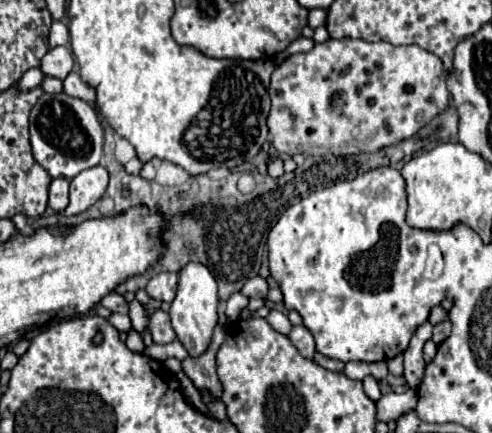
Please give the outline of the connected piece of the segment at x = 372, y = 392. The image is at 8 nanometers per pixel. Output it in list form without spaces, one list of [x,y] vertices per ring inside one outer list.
[[[364,377],[364,393],[368,393],[368,397],[372,397],[372,401],[380,399],[380,389],[378,389],[378,381],[374,377]]]

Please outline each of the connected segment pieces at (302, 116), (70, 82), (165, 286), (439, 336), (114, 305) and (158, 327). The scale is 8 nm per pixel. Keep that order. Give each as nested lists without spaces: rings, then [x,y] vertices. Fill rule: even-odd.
[[[330,39],[318,43],[312,51],[292,55],[278,65],[272,73],[270,99],[272,111],[268,129],[274,149],[280,155],[302,153],[324,157],[376,153],[412,137],[448,107],[448,89],[440,57],[418,45],[394,47],[386,41],[366,43],[362,39]]]
[[[70,71],[62,83],[64,83],[64,93],[68,93],[72,97],[80,97],[80,99],[88,101],[90,105],[94,105],[94,101],[96,101],[94,89],[88,87],[88,85],[84,85],[82,79],[80,79],[80,75],[76,71]]]
[[[158,273],[154,275],[148,285],[146,285],[146,293],[156,299],[156,301],[172,301],[174,293],[176,293],[176,281],[178,281],[178,275],[176,273]]]
[[[444,321],[444,323],[440,323],[440,325],[436,325],[434,327],[434,335],[432,335],[432,341],[436,343],[436,345],[440,345],[448,335],[450,335],[450,331],[452,331],[452,325],[450,325],[450,321]]]
[[[108,293],[106,297],[102,297],[100,305],[104,305],[106,309],[110,309],[112,313],[122,313],[122,315],[128,313],[128,303],[126,303],[126,299],[120,297],[118,293]]]
[[[158,309],[158,311],[152,313],[150,323],[148,323],[148,331],[152,333],[154,343],[160,343],[160,345],[172,343],[176,339],[176,333],[174,333],[174,329],[170,325],[170,317],[162,309]]]

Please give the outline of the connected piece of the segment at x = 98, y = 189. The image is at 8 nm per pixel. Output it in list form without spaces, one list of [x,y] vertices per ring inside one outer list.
[[[100,165],[80,171],[70,181],[70,203],[64,209],[64,215],[78,215],[92,207],[106,191],[108,185],[108,171]]]

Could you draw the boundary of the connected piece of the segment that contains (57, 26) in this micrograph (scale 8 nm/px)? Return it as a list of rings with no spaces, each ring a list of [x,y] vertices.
[[[52,21],[52,27],[50,27],[50,47],[56,47],[56,45],[66,45],[68,43],[68,27],[64,21]]]

